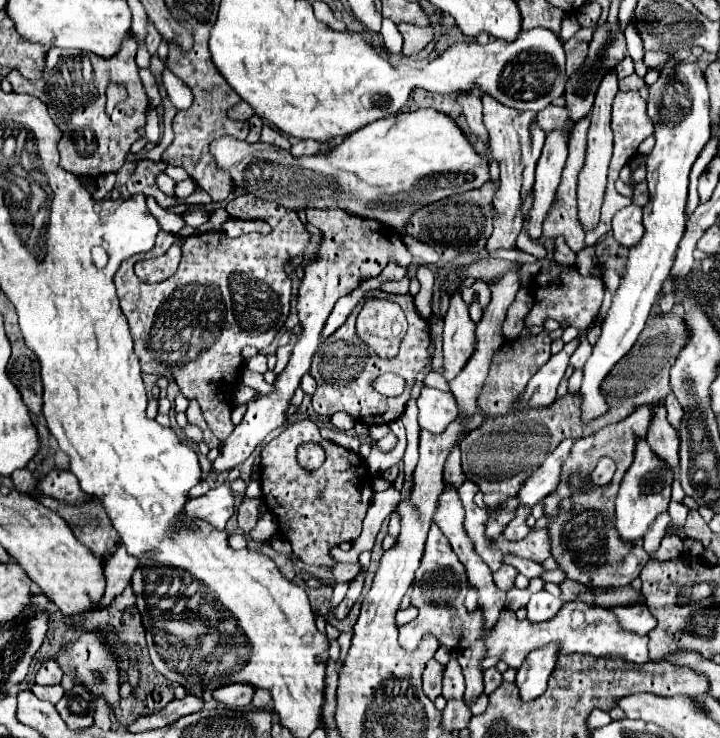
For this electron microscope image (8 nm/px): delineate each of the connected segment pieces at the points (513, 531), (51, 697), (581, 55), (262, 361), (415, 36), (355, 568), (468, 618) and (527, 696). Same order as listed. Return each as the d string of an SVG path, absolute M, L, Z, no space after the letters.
M520 509L520 517L516 517L508 527L506 527L506 533L504 537L508 541L520 541L524 539L528 533L530 533L530 527L526 525L526 517L530 515L530 509Z
M34 685L32 687L32 693L42 699L42 701L50 701L50 703L58 703L64 695L64 689L60 685L50 685L50 687L40 687L40 685Z
M580 29L572 39L564 41L564 51L566 51L566 75L572 77L580 65L586 61L586 51L588 43L592 39L594 29Z
M258 353L256 357L250 357L246 359L246 367L250 371L256 371L256 373L264 373L268 367L266 367L266 355L264 353Z
M400 23L398 31L404 37L402 53L406 57L420 53L428 43L434 41L434 29L432 27L414 27L414 25L408 25L408 23Z
M338 563L334 567L334 579L336 579L336 583L352 581L360 571L362 571L360 563L354 563L354 565L350 565L350 563Z
M432 525L424 549L422 565L412 585L412 605L418 607L418 617L408 625L400 627L400 645L406 651L414 651L424 633L432 633L442 645L446 645L452 651L466 649L466 645L478 641L478 637L482 637L482 613L478 613L476 609L472 615L466 615L466 607L464 607L466 587L468 585L466 585L464 565L450 549L450 543L446 541L446 535L440 531L440 527Z
M550 643L540 649L534 649L526 657L526 661L522 663L522 667L518 669L518 675L516 675L516 685L520 687L520 697L524 701L532 701L546 691L546 681L560 655L558 651L560 651L560 645Z

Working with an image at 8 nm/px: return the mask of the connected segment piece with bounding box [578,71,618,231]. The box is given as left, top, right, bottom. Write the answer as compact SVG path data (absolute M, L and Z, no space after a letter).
M616 71L606 73L602 79L602 85L598 89L594 109L590 115L590 129L588 129L588 147L586 147L586 163L578 175L578 215L584 231L592 231L598 221L600 221L600 207L602 207L602 197L604 197L604 187L606 187L606 173L608 173L608 163L612 157L612 129L610 129L610 105L614 95L618 93L618 79Z

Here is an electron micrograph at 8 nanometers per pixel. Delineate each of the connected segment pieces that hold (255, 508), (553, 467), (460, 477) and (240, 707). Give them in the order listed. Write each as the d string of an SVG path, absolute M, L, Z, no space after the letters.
M243 497L238 507L237 521L245 534L249 534L260 517L260 497Z
M565 439L544 459L544 463L538 469L532 471L532 475L520 485L516 493L518 507L534 507L554 489L554 485L558 485L558 469L562 461L570 455L573 444L573 439Z
M458 445L452 449L452 453L450 453L448 461L446 461L444 481L450 481L450 483L456 485L456 487L460 487L460 485L466 481L466 477L464 477L464 473L462 473L462 467L460 467L460 449L458 449Z
M228 685L228 687L218 687L212 691L214 699L224 703L226 707L230 709L236 709L236 711L244 711L250 707L250 701L252 701L252 695L254 695L254 689L250 689L250 685Z

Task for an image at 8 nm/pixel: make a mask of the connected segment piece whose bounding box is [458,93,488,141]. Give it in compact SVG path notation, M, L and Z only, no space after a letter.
M462 93L458 97L462 109L464 109L464 115L466 115L466 121L468 121L468 127L470 131L482 139L482 141L488 141L488 133L486 133L486 127L482 123L482 103L480 103L480 93Z

